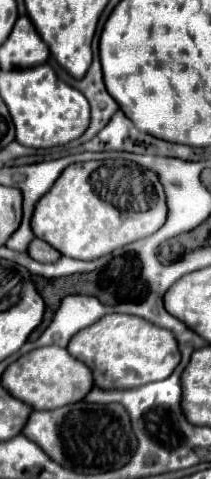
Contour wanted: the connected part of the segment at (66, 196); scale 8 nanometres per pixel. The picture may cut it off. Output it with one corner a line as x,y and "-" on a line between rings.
91,160
63,170
51,190
37,202
33,232
63,256
97,260
135,240
155,234
167,220
165,190
155,172
131,160

